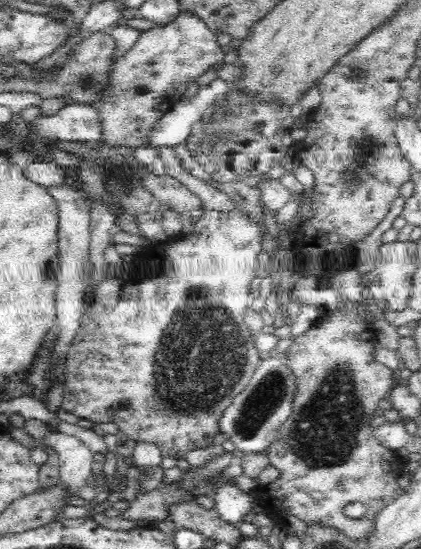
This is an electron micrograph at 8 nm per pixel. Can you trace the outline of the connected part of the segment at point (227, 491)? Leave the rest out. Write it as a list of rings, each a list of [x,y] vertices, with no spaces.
[[[228,481],[221,485],[214,494],[215,510],[228,523],[238,523],[256,502],[250,493],[246,493],[235,482]]]

